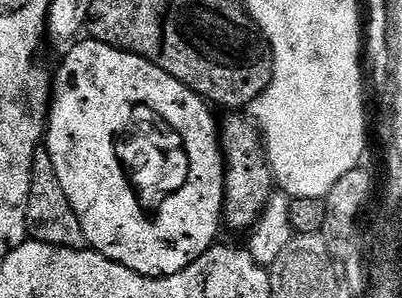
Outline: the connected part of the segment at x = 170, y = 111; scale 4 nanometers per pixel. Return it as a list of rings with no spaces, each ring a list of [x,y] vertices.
[[[80,39],[71,46],[72,50],[64,57],[60,70],[54,73],[50,85],[50,108],[46,122],[46,151],[54,163],[54,171],[58,171],[58,183],[62,183],[62,191],[66,191],[66,199],[70,199],[70,207],[74,207],[74,215],[78,215],[78,223],[82,223],[82,235],[89,250],[101,253],[114,263],[122,263],[122,267],[130,267],[143,277],[169,277],[194,263],[203,253],[217,244],[222,229],[224,216],[224,152],[220,149],[220,130],[218,121],[212,118],[213,110],[209,102],[190,91],[178,79],[166,75],[154,63],[144,57],[127,53],[121,49],[110,47],[101,41]]]

